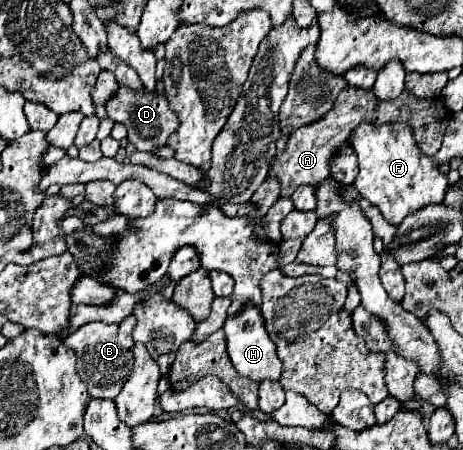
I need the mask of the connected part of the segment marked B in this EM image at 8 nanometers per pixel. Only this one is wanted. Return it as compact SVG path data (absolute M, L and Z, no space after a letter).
M130 315L128 319L120 323L86 323L74 335L68 335L64 339L66 347L72 347L76 351L76 365L78 365L78 375L86 381L88 393L96 399L114 399L126 379L130 377L130 367L134 365L132 359L132 329L136 325L136 319Z

